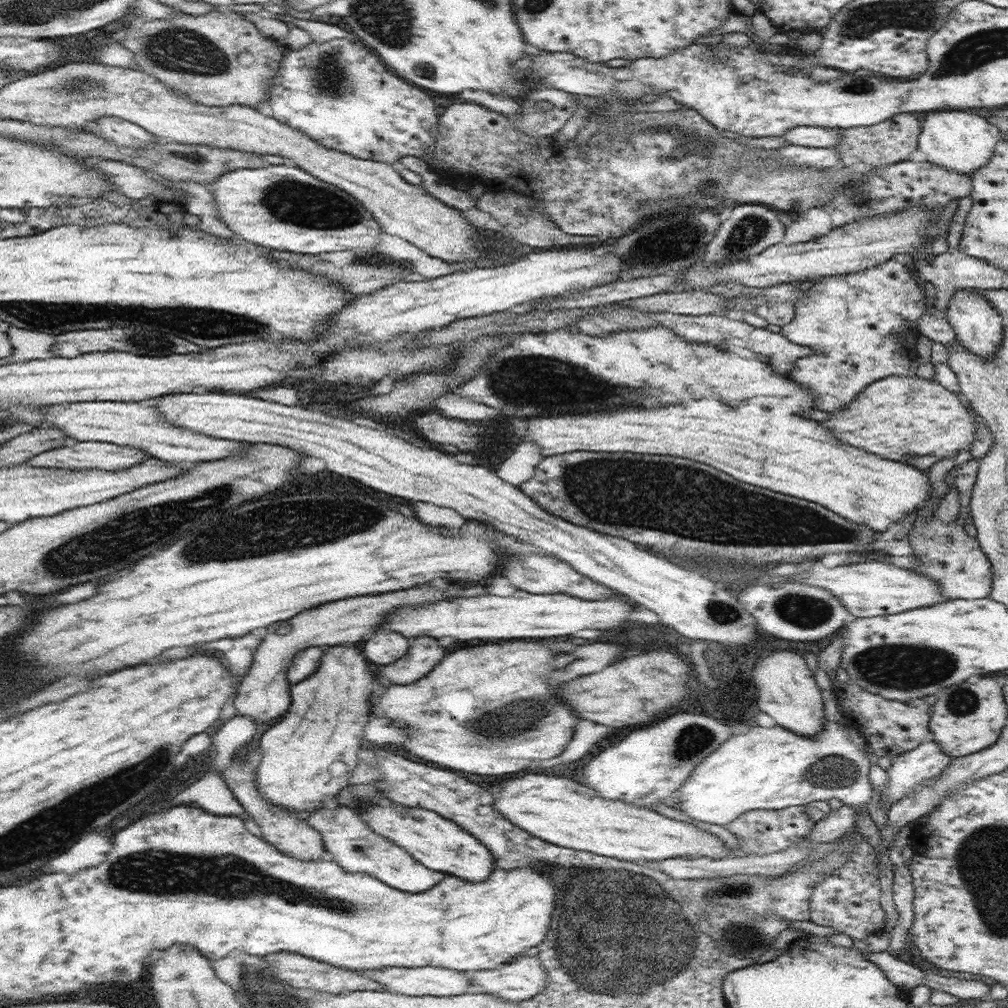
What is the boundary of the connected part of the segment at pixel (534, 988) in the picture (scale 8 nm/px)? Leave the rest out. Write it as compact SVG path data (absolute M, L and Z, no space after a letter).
M518 955L504 968L472 972L468 994L494 994L509 1002L520 1003L543 992L546 980L548 974L538 955Z

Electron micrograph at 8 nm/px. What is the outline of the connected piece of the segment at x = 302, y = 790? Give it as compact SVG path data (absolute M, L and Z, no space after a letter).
M342 646L330 648L312 676L290 686L291 703L286 716L260 738L263 756L256 772L256 785L266 800L290 811L314 812L322 798L338 795L342 788L349 786L350 775L357 765L358 746L364 738L362 732L370 718L370 690L372 670L366 658L356 648Z

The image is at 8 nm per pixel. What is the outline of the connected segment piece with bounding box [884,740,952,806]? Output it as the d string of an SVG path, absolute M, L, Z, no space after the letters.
M932 740L920 743L916 748L896 755L887 770L885 800L888 805L901 800L920 782L937 777L952 761L951 756L944 754L944 748Z

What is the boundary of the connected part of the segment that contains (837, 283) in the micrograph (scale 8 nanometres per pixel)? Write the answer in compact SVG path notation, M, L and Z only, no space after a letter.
M890 258L874 268L846 275L828 275L817 278L802 299L793 304L795 316L790 324L784 325L781 333L794 344L806 345L814 352L802 358L791 370L796 383L812 388L818 396L816 406L830 416L844 410L869 384L890 375L919 376L919 359L916 352L919 330L917 321L929 303L924 298L922 284L912 279L906 265Z

